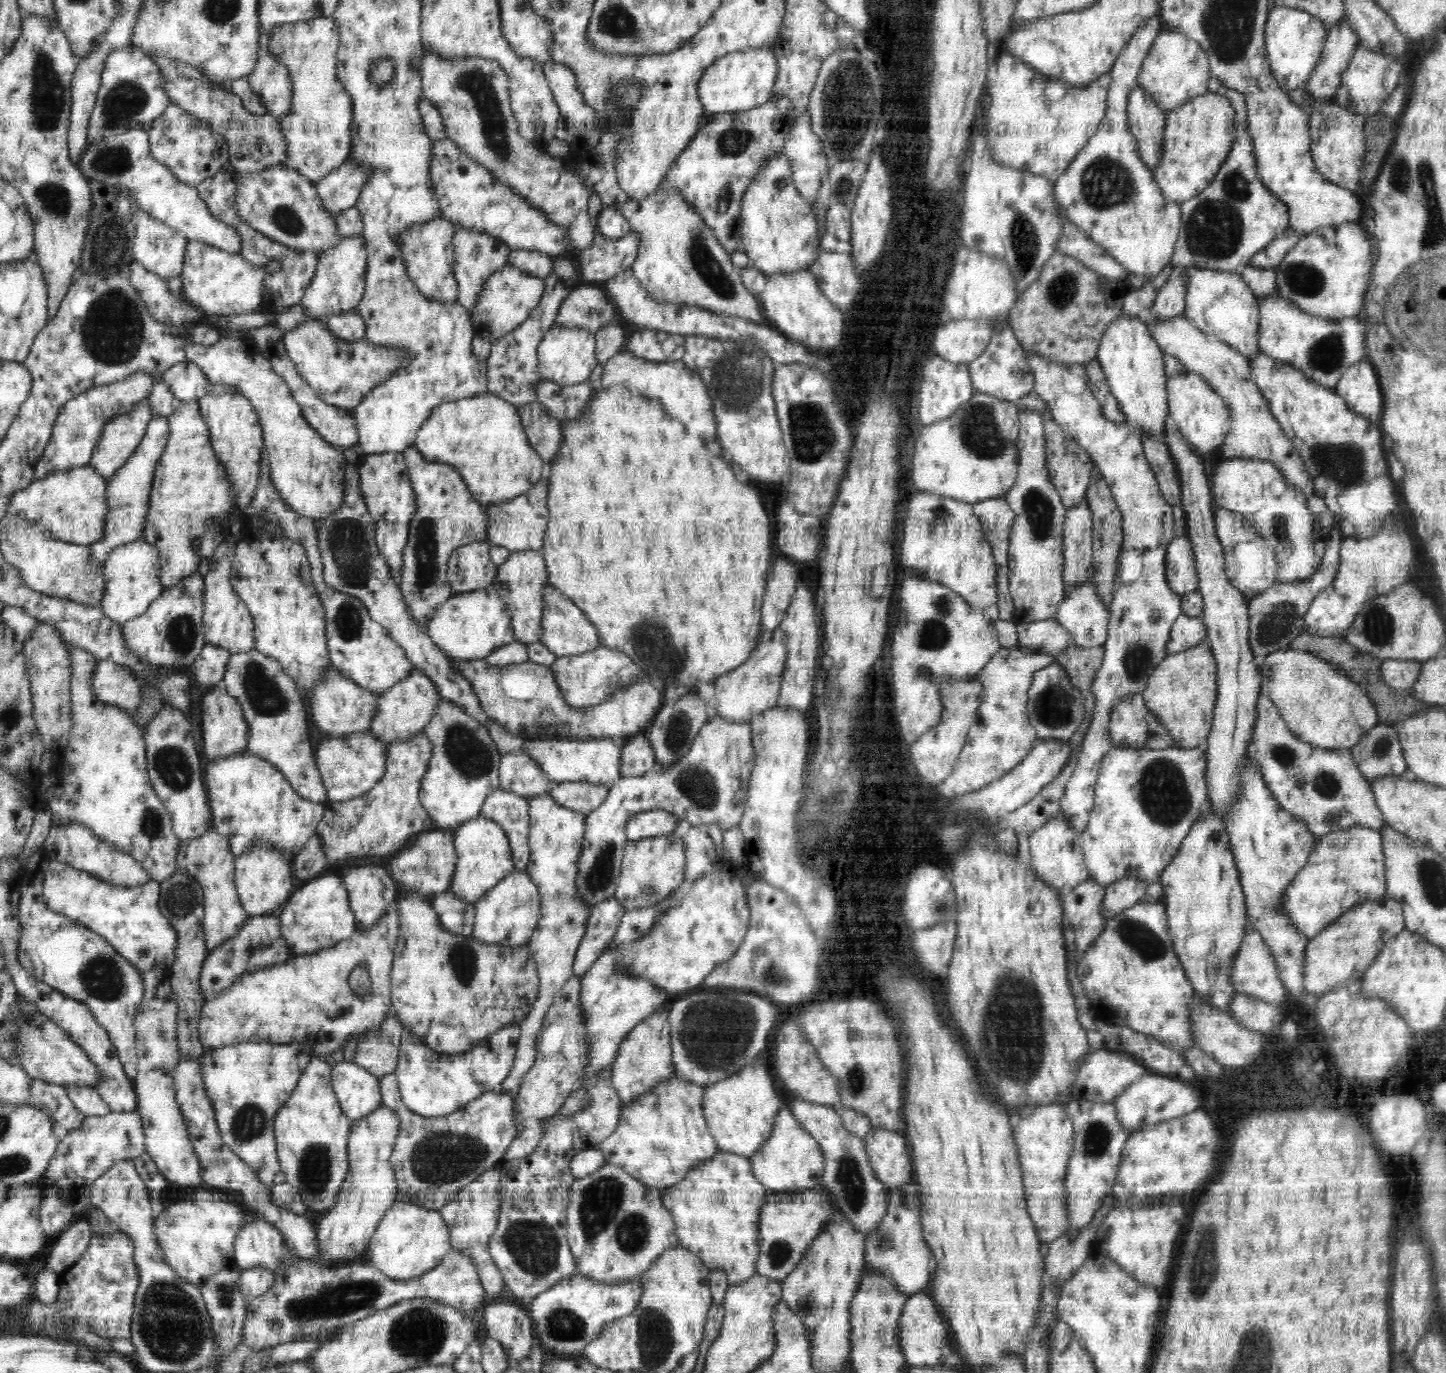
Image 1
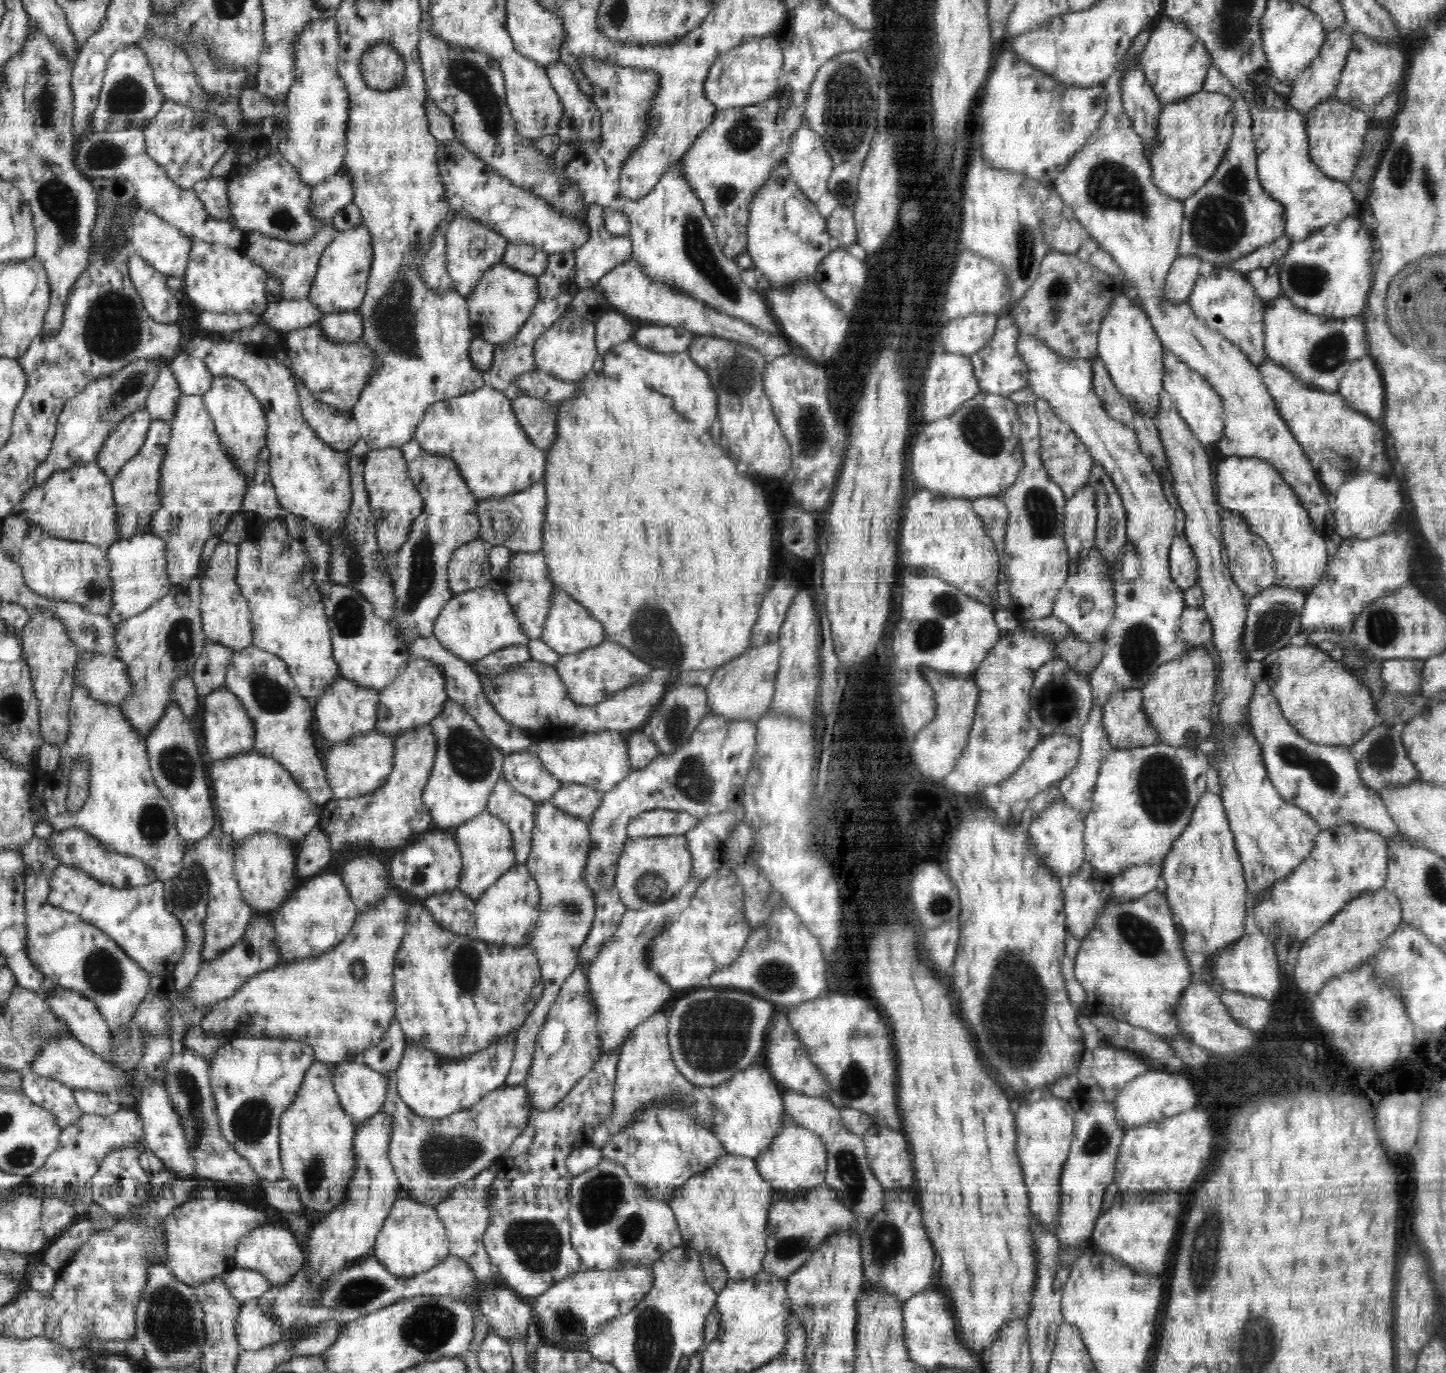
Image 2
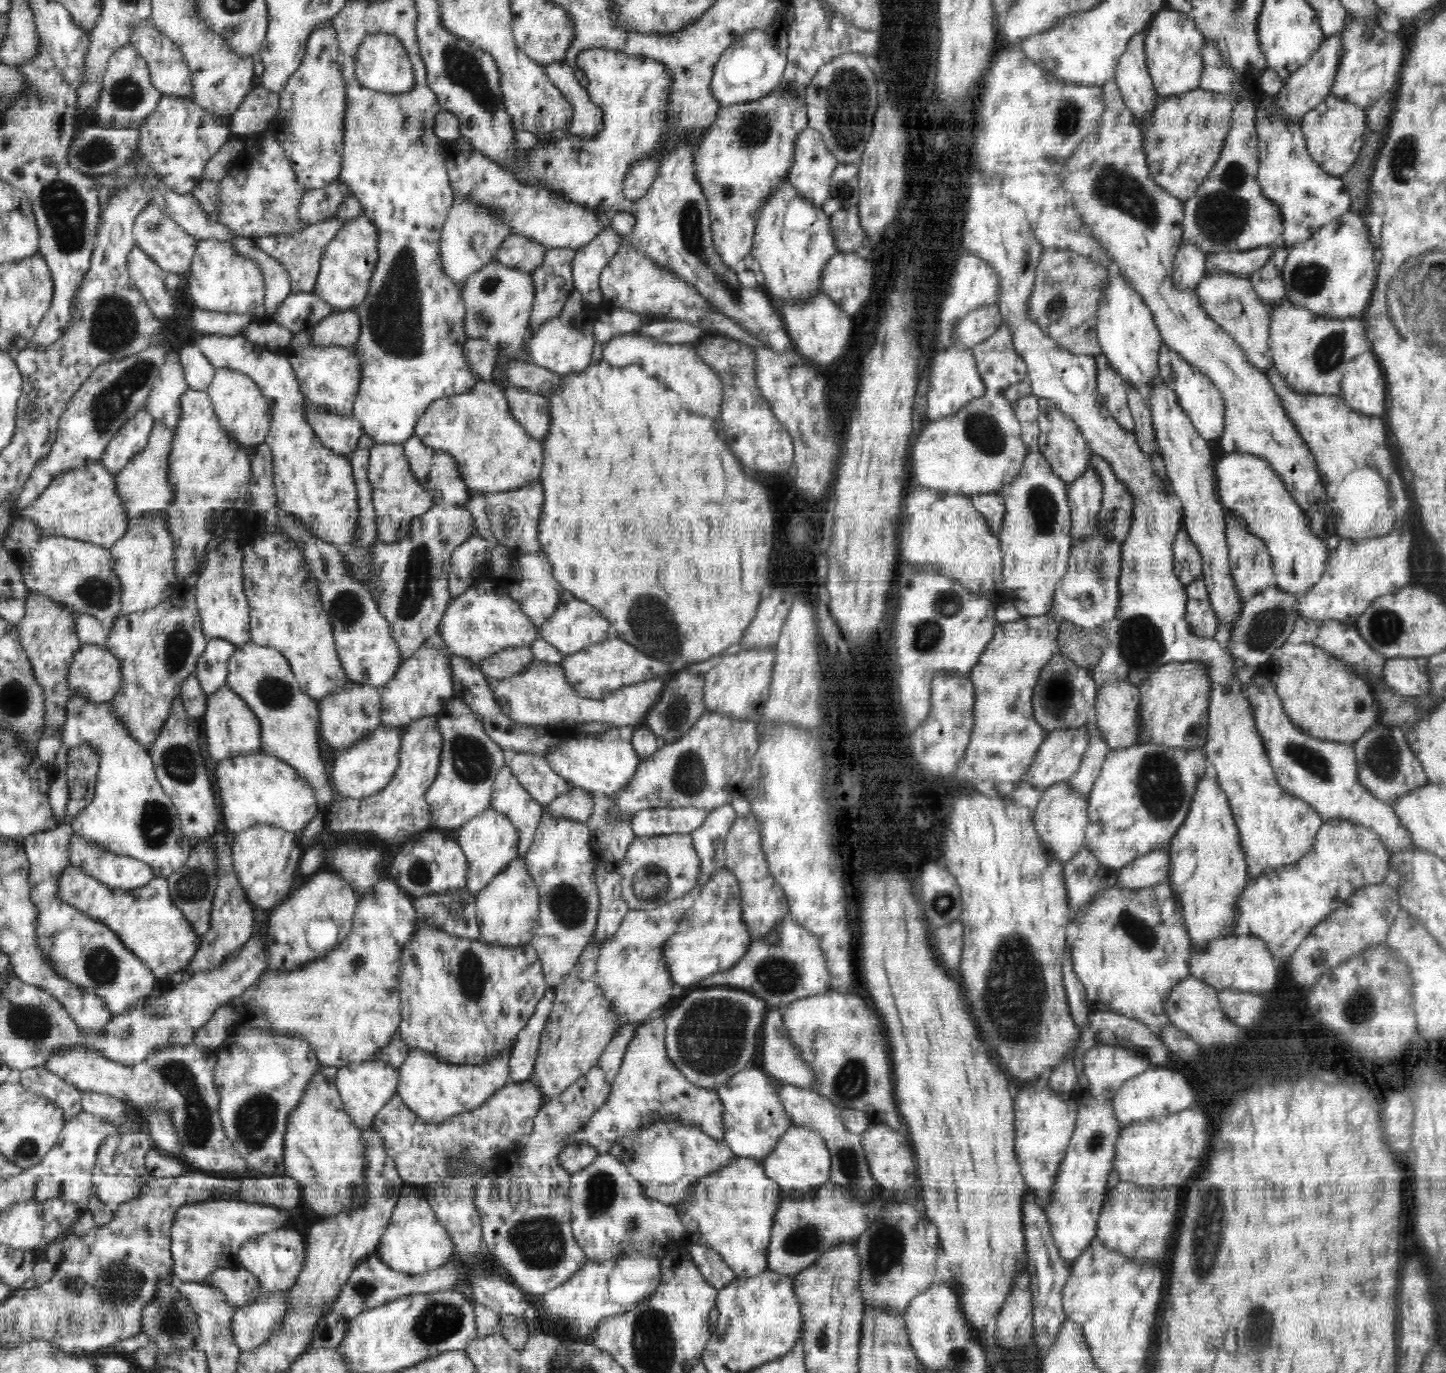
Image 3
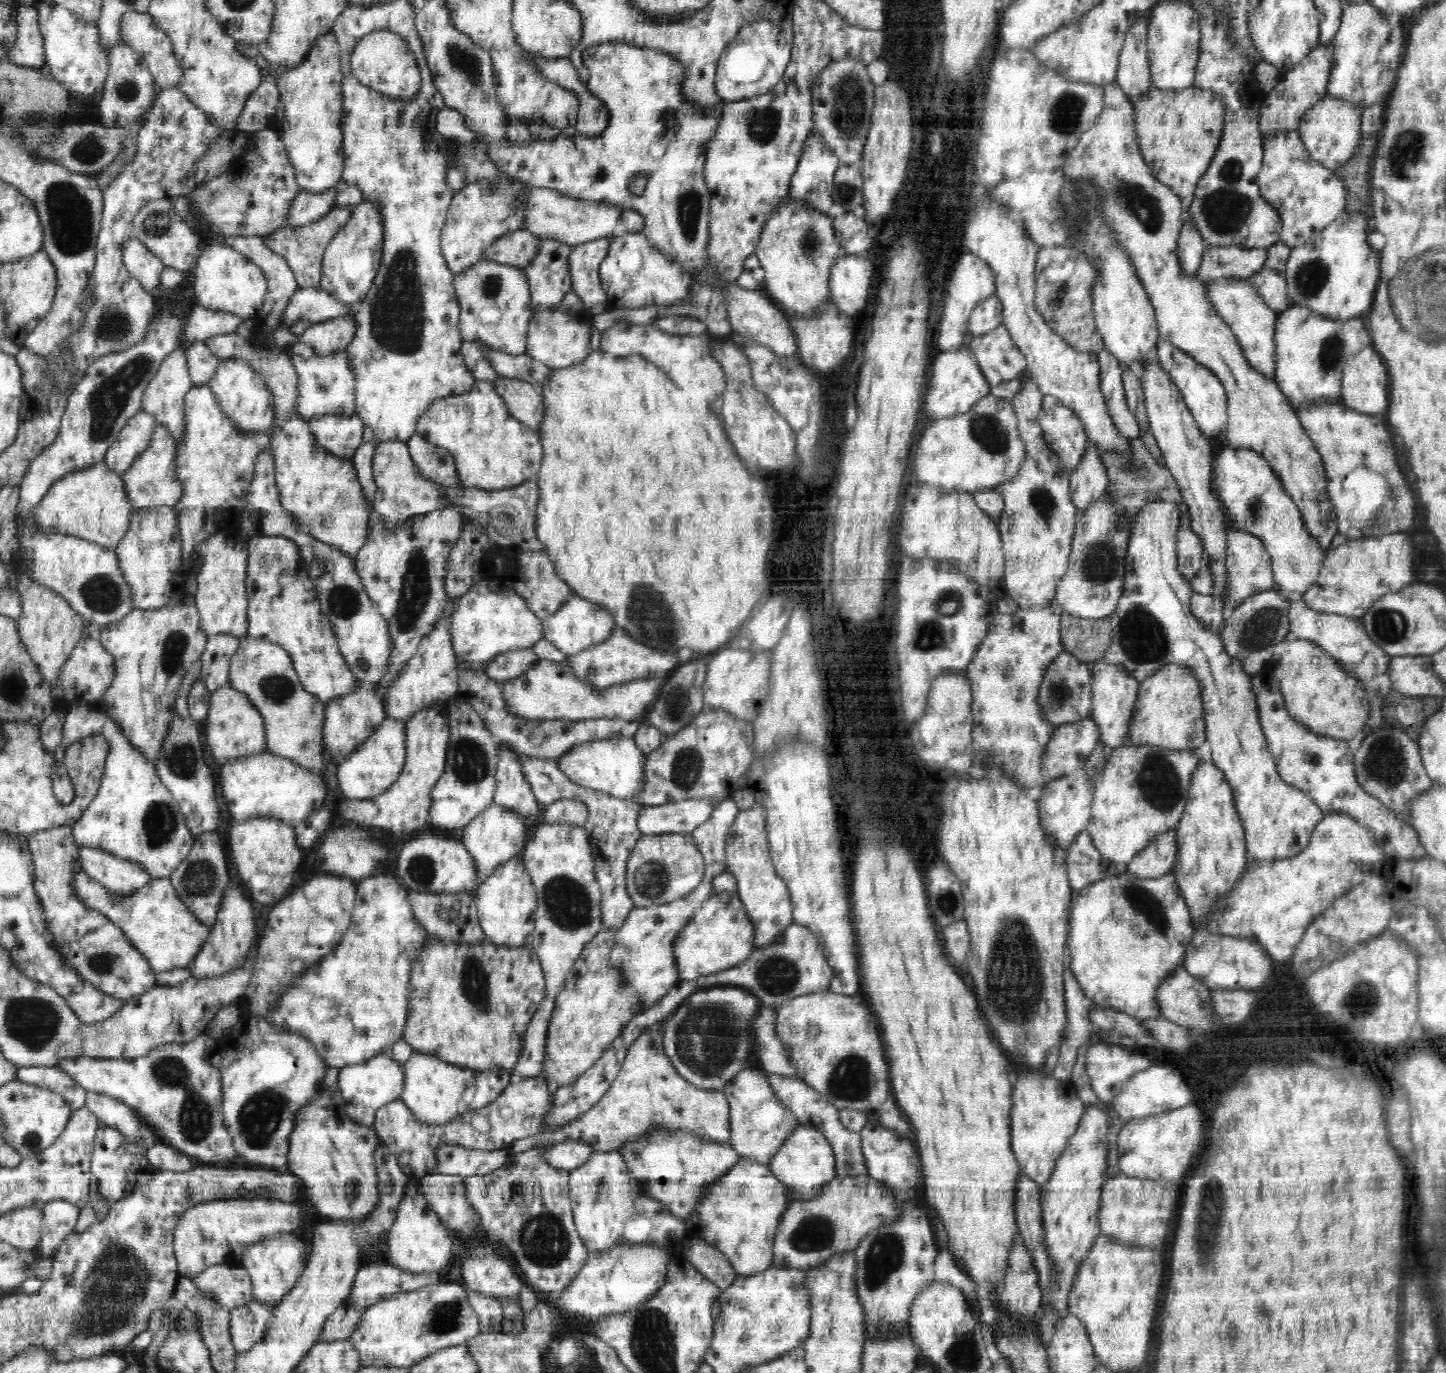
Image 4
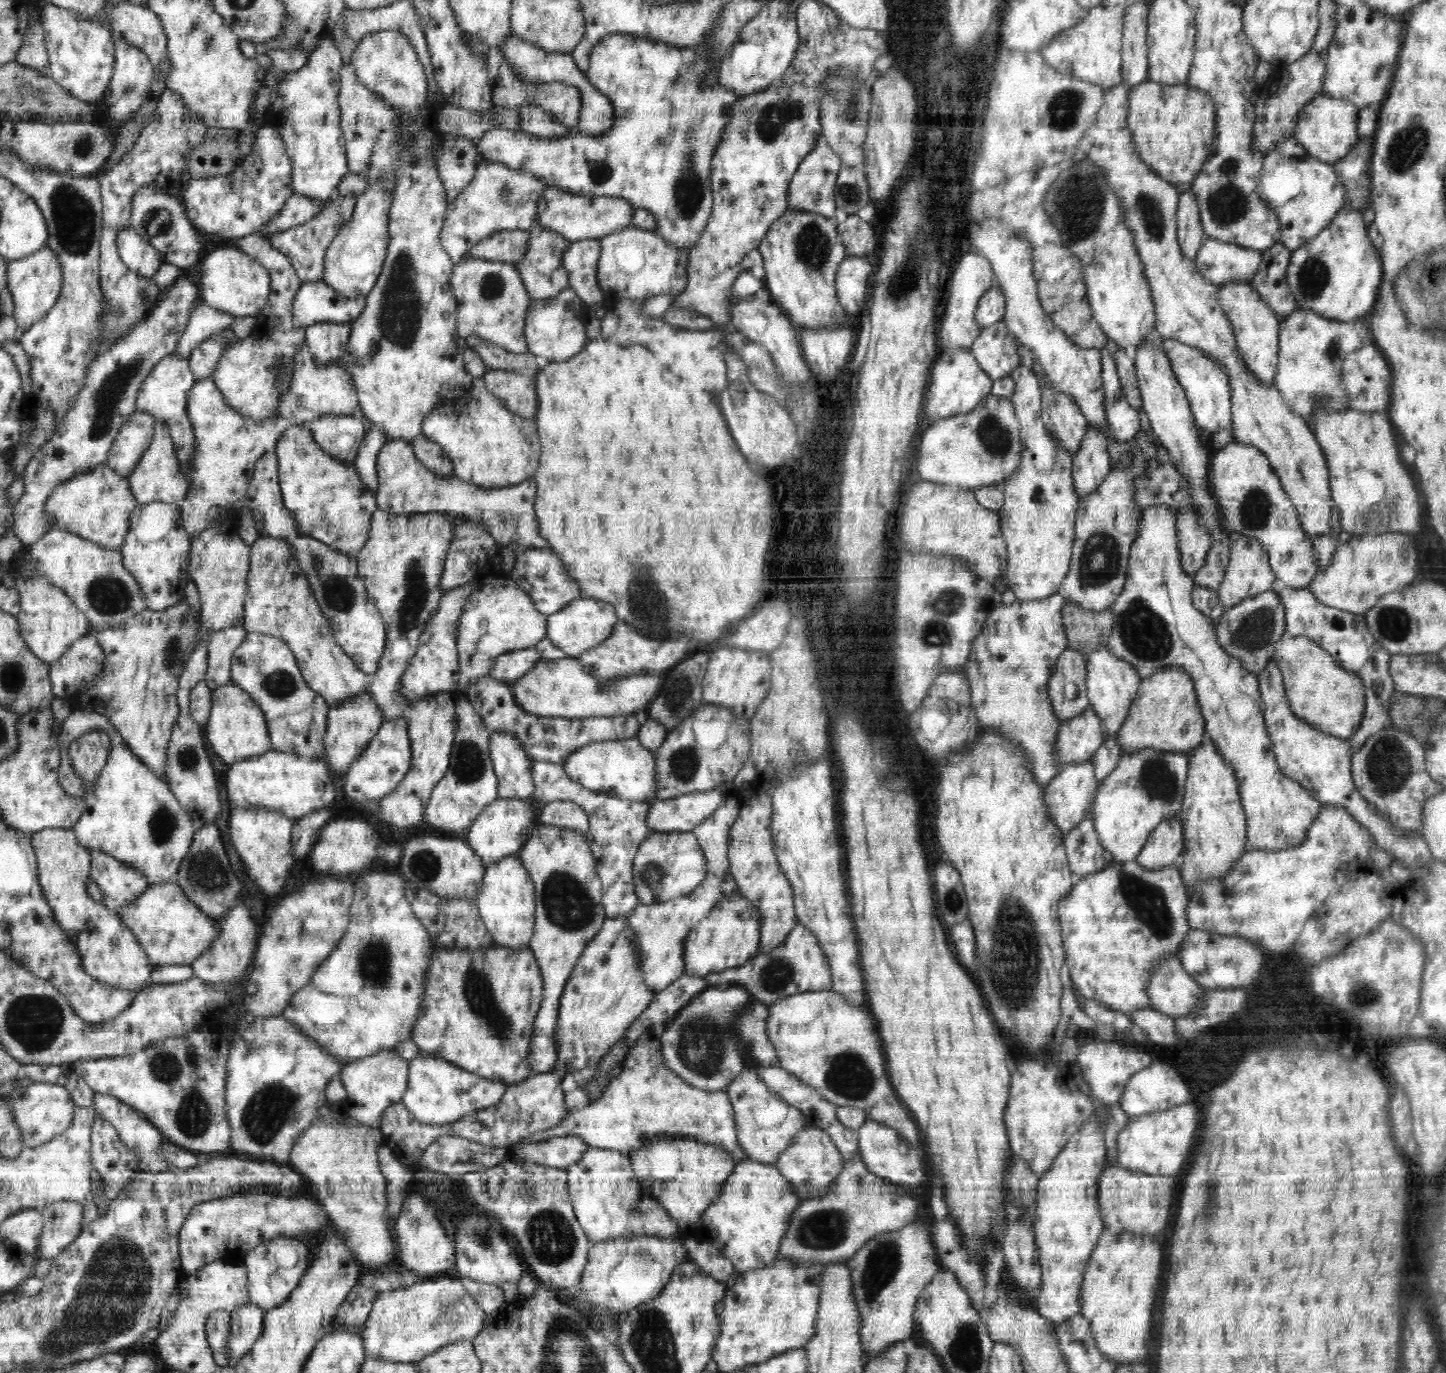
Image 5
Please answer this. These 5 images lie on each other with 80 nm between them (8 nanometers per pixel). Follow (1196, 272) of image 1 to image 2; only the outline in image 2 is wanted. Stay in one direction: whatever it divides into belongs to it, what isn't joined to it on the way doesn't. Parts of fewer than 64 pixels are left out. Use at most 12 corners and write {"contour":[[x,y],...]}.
{"contour":[[1213,266],[1187,303],[1254,363],[1268,360],[1266,303],[1245,275]]}

